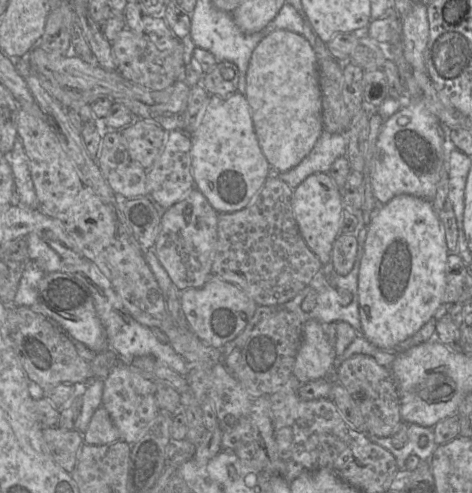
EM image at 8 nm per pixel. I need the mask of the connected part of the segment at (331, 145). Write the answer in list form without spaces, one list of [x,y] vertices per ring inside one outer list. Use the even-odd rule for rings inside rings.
[[[323,130],[310,153],[297,166],[286,172],[274,170],[279,173],[279,179],[294,190],[308,176],[328,172],[338,157],[346,155],[347,145],[346,133],[329,133]]]

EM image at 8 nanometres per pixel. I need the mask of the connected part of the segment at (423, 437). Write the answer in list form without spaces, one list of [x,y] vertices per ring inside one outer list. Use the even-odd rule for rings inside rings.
[[[407,423],[408,442],[400,449],[396,449],[389,437],[380,438],[376,436],[376,444],[394,452],[398,469],[405,468],[405,461],[408,456],[416,455],[421,461],[429,461],[436,443],[434,440],[434,427],[423,427],[414,423]]]

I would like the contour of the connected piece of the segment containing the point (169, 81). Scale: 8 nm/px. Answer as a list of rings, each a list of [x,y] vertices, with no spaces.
[[[125,28],[111,44],[116,71],[128,81],[154,91],[164,90],[178,80],[185,81],[184,46],[181,39],[137,34]]]

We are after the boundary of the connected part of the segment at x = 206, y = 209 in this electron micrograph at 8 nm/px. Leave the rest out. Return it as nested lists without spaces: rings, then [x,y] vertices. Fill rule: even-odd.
[[[194,187],[162,216],[161,231],[155,245],[156,256],[178,290],[201,288],[212,275],[218,240],[218,215],[207,198]]]

